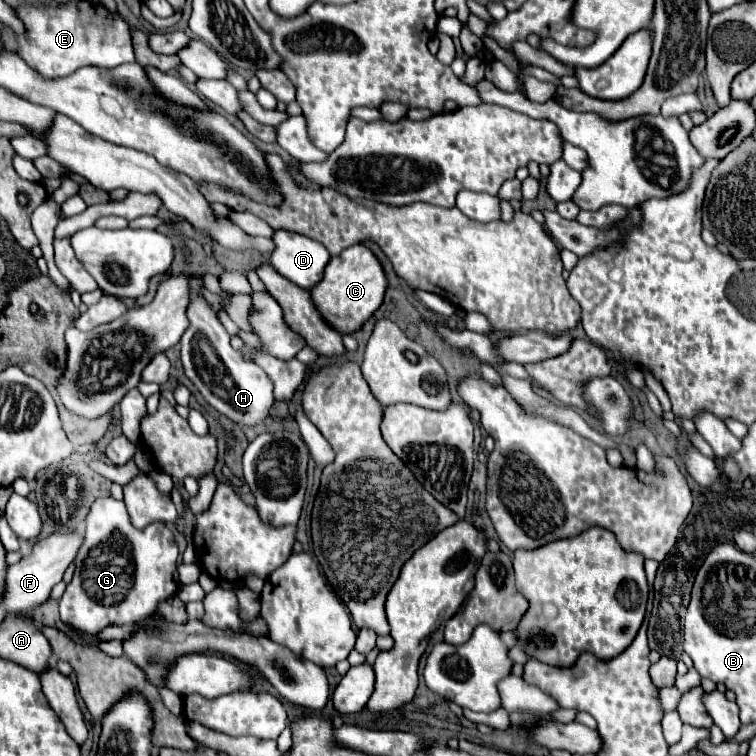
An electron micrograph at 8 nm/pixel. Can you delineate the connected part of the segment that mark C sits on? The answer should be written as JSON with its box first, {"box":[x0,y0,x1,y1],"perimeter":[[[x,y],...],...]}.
{"box":[312,245,388,333],"perimeter":[[[352,245],[328,261],[322,281],[312,289],[312,299],[320,313],[324,313],[324,317],[328,317],[340,333],[350,333],[358,331],[364,321],[374,315],[374,311],[382,305],[386,289],[388,279],[374,253],[366,245]]]}

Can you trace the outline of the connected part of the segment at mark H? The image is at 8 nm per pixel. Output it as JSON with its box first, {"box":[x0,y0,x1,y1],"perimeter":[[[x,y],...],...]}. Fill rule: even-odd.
{"box":[180,281,274,427],"perimeter":[[[192,281],[194,293],[192,293],[192,305],[188,307],[190,327],[180,341],[184,375],[192,381],[192,385],[198,389],[204,401],[220,415],[228,417],[240,427],[260,425],[270,417],[270,409],[274,405],[272,379],[260,365],[246,361],[240,351],[232,349],[228,331],[222,327],[216,313],[198,299],[196,285],[200,285],[200,281]]]}

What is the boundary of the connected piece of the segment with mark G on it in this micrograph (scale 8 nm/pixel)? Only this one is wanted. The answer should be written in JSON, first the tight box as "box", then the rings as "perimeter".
{"box":[60,497,178,635],"perimeter":[[[114,497],[96,499],[86,517],[86,537],[74,561],[76,563],[74,579],[68,583],[60,599],[60,619],[82,633],[96,635],[108,625],[124,625],[150,617],[162,599],[178,591],[176,559],[178,559],[178,545],[168,525],[156,523],[148,525],[148,529],[138,531],[128,521],[124,501],[116,501]]]}

